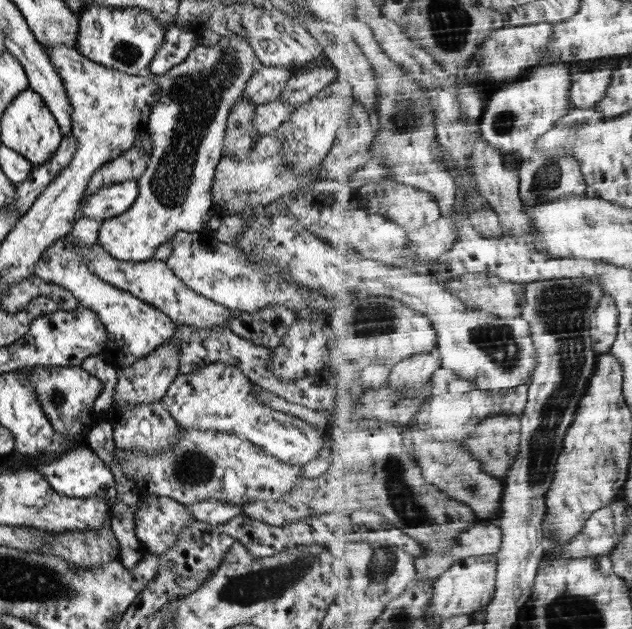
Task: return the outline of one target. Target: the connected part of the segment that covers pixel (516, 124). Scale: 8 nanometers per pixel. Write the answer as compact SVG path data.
M563 61L536 66L526 78L509 82L505 88L494 91L486 99L485 111L478 122L482 140L504 155L524 148L524 144L536 143L539 136L550 132L574 107L571 86L573 73L580 67L580 64Z

